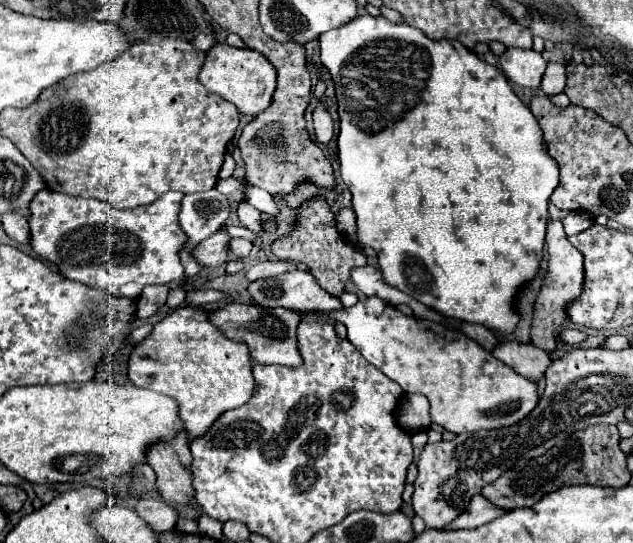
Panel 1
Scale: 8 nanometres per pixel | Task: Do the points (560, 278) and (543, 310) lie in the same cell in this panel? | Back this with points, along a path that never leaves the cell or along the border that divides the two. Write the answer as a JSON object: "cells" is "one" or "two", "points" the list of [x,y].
{"cells":"one","points":[[547,306]]}

